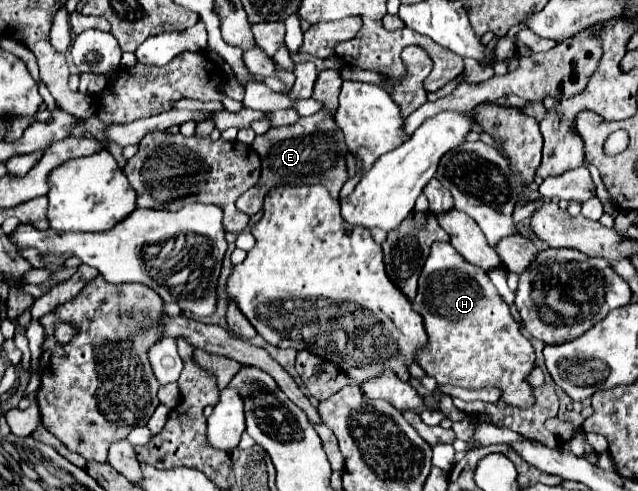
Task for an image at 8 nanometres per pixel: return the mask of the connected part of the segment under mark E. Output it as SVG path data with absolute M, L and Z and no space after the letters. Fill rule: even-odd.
M327 109L319 111L311 117L301 117L293 125L273 127L265 135L255 137L251 147L261 155L263 167L261 167L261 179L257 181L255 189L237 199L236 207L239 207L247 215L255 215L261 209L263 197L273 187L321 183L329 189L331 197L337 199L343 183L349 177L347 175L347 163L345 163L349 147L345 143L341 129L335 123L335 113L327 111Z

